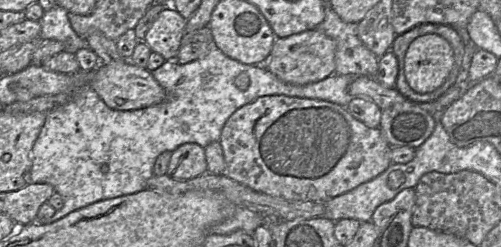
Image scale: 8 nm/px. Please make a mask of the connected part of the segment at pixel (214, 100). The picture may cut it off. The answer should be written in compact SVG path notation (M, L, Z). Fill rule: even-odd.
M213 39L209 53L204 58L187 64L165 61L162 66L151 71L151 74L166 94L165 100L160 104L137 110L115 110L108 107L92 88L84 87L65 103L46 113L45 123L31 150L32 166L28 182L51 184L63 197L64 205L53 215L53 222L97 201L146 189L148 180L154 175L155 161L162 152L173 152L186 143L195 143L205 148L212 142L220 142L222 129L229 117L240 107L260 97L284 95L323 100L346 107L353 98L348 92L350 84L357 77L363 76L333 74L316 83L291 85L278 79L264 66L250 66L230 59L217 48ZM240 73L246 73L250 79L245 91L239 90L234 83Z

